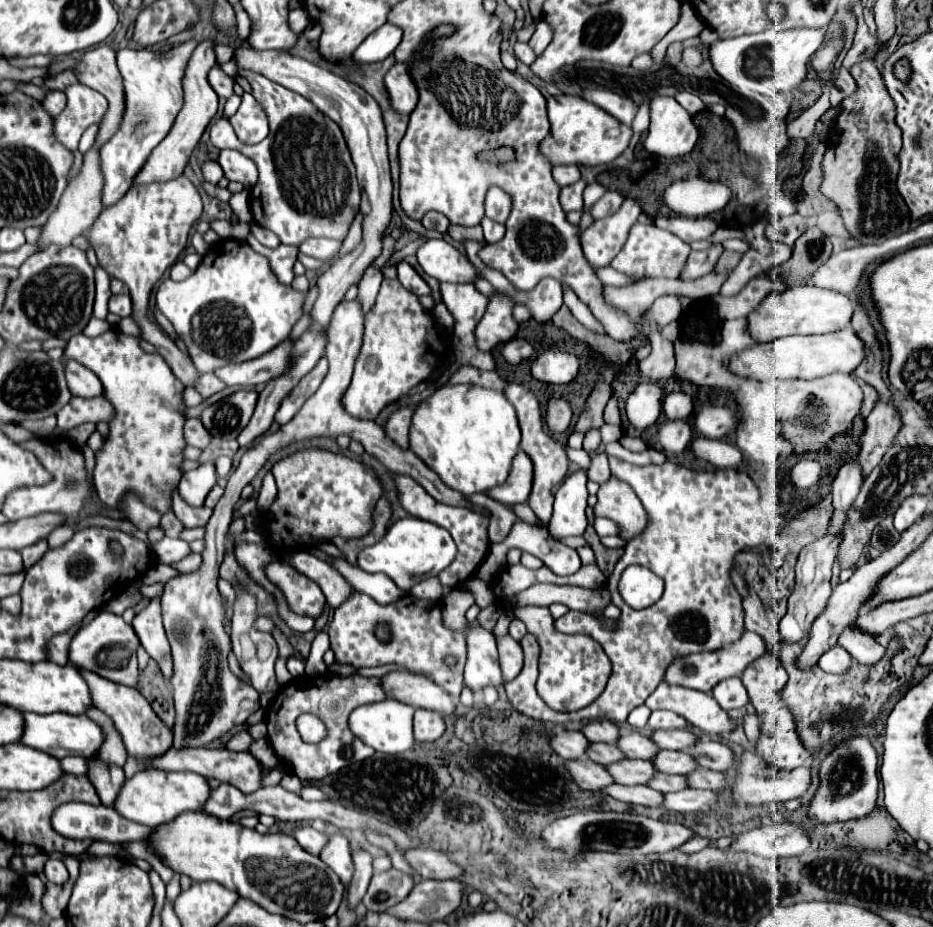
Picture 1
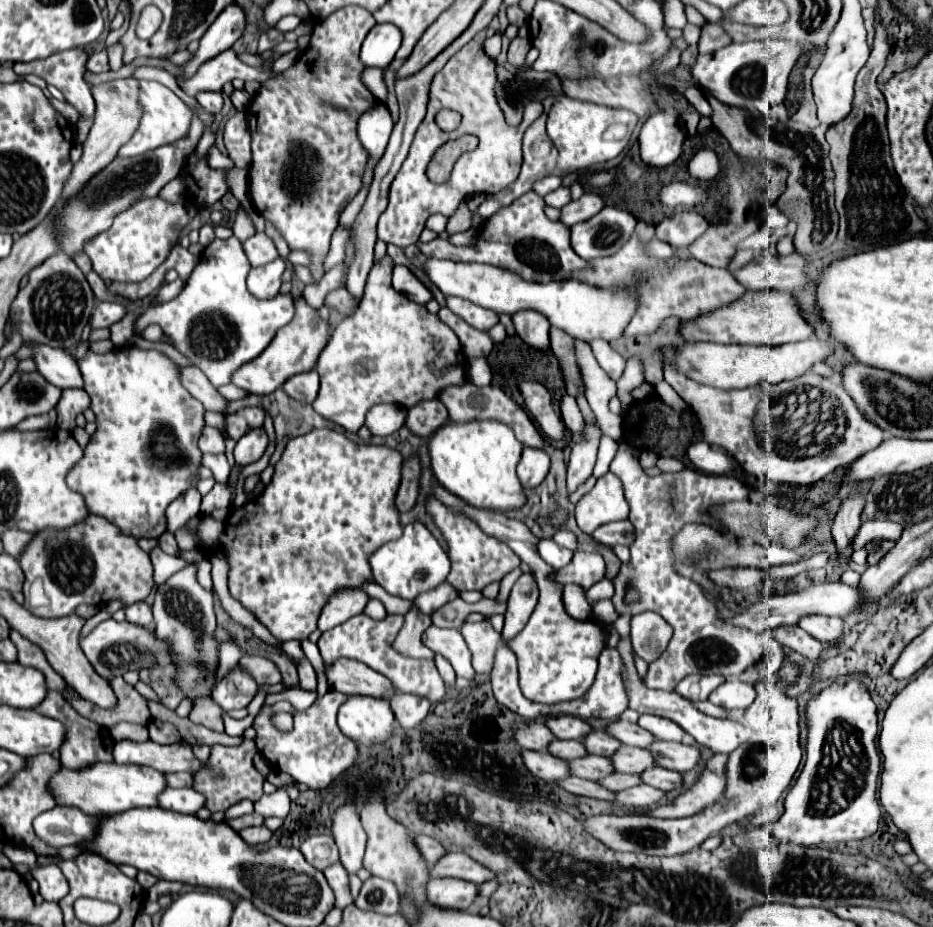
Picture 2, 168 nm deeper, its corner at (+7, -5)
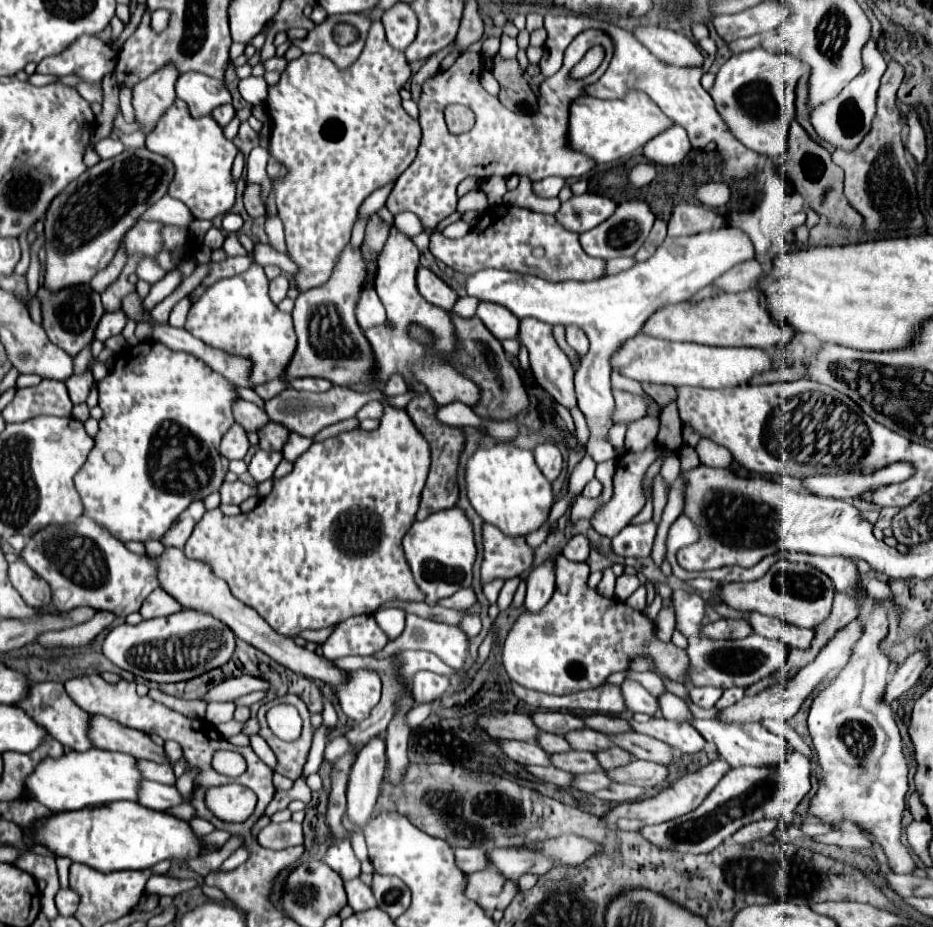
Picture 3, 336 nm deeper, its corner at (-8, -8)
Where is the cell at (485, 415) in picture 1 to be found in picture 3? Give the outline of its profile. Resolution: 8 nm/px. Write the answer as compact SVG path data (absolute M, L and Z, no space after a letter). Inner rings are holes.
M511 441L481 447L469 457L465 465L465 489L479 517L513 537L539 529L553 505L551 483L539 471L533 451L519 449Z

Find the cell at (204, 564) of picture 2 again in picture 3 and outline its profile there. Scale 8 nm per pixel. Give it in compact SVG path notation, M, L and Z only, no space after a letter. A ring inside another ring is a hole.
M169 547L165 549L165 553L161 557L157 557L157 565L159 565L159 581L161 581L161 587L171 595L175 597L183 607L187 609L197 609L197 611L203 611L203 613L209 613L213 617L217 617L221 623L225 623L239 639L247 641L249 645L257 647L259 651L263 651L265 655L269 655L271 659L275 659L279 665L299 673L299 675L305 675L305 677L311 677L311 679L319 679L323 683L329 683L329 685L339 685L343 681L347 681L347 675L349 671L343 671L343 669L337 669L333 665L333 661L325 659L323 655L317 655L315 651L307 651L305 647L299 647L295 645L293 639L285 637L285 635L279 635L275 629L271 629L255 609L247 607L245 603L241 603L237 597L233 597L233 593L229 591L229 585L215 577L215 573L211 573L211 565L205 563L205 561L195 561L195 559L189 559L183 549L175 549L175 547Z

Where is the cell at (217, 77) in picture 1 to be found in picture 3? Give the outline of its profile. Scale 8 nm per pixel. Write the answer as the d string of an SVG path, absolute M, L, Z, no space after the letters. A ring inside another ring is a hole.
M221 105L221 107L217 107L217 109L213 109L213 119L221 125L221 127L225 127L233 117L235 117L235 109L233 109L233 105Z

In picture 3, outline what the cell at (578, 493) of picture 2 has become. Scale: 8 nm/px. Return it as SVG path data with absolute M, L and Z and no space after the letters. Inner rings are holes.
M591 479L587 485L585 485L585 489L583 489L583 497L589 497L589 499L597 499L599 495L603 493L603 485L597 481L597 479Z

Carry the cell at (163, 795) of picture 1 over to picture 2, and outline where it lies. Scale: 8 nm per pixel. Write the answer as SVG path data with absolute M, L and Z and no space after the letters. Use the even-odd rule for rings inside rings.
M114 760L94 762L78 770L60 766L60 770L56 770L52 774L52 780L48 782L48 790L56 800L56 806L74 806L88 816L100 816L100 814L112 816L130 808L158 806L156 798L164 788L166 788L166 780L164 774L160 774L158 770L136 764L116 764Z

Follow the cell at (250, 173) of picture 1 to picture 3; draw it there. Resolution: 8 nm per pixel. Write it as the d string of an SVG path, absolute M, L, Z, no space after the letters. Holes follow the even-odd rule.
M177 99L169 107L169 111L159 119L157 127L147 135L145 147L149 151L159 153L159 155L173 161L176 172L171 185L169 185L168 194L179 199L179 201L183 201L191 209L195 219L215 219L217 215L225 215L233 207L233 203L235 203L235 183L231 179L231 165L235 161L237 147L223 137L221 127L217 125L217 121L213 121L211 115L207 115L203 119L193 119L189 109L187 109L187 103Z

